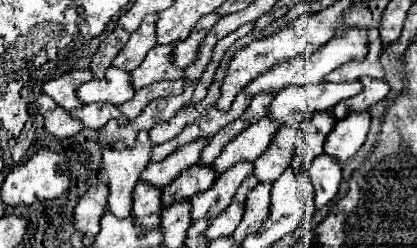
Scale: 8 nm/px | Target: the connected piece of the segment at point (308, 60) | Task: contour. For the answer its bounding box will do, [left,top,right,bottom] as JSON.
[242,28,366,96]

